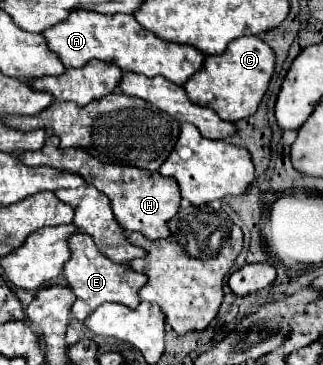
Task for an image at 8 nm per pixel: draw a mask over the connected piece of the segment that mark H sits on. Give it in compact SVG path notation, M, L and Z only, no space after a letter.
M49 135L45 145L39 151L27 151L17 155L25 165L37 167L37 165L49 165L55 169L65 169L81 175L85 183L93 185L95 189L103 191L111 199L113 213L119 221L119 225L127 231L139 231L147 239L163 239L169 235L169 219L179 213L181 209L181 191L173 177L163 177L161 173L151 173L139 167L127 167L127 165L113 165L113 163L101 163L97 157L89 155L83 149L61 149L55 135Z

